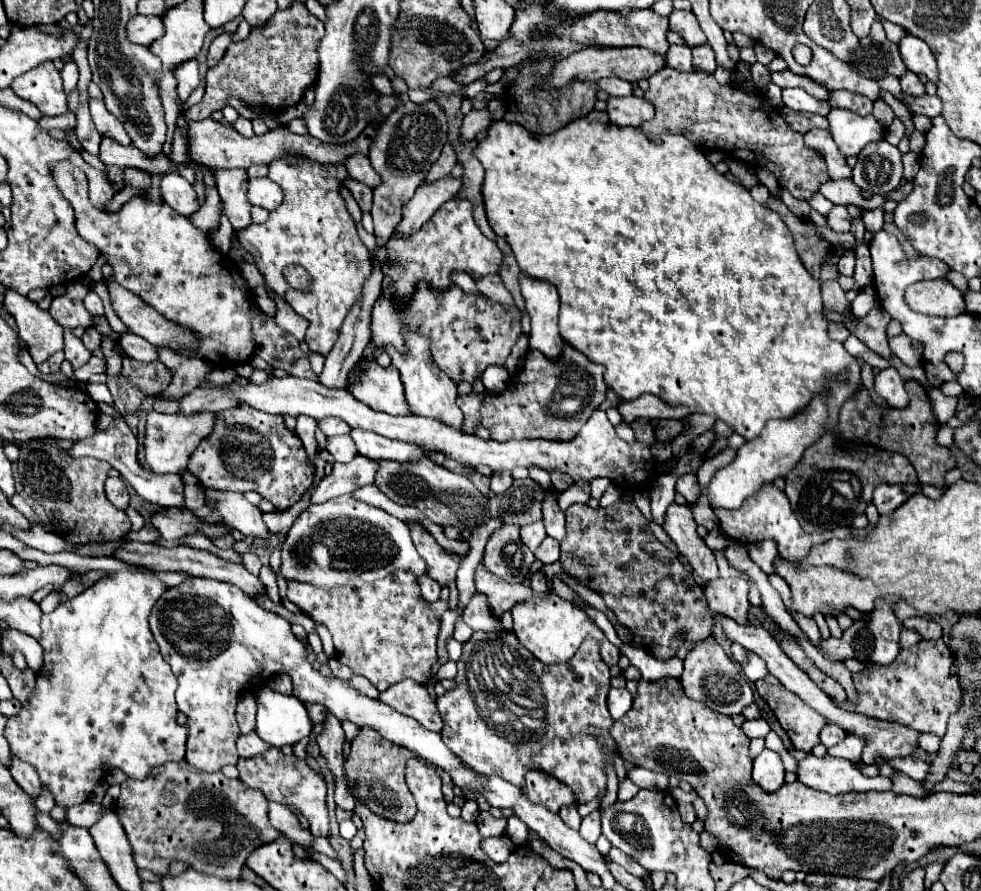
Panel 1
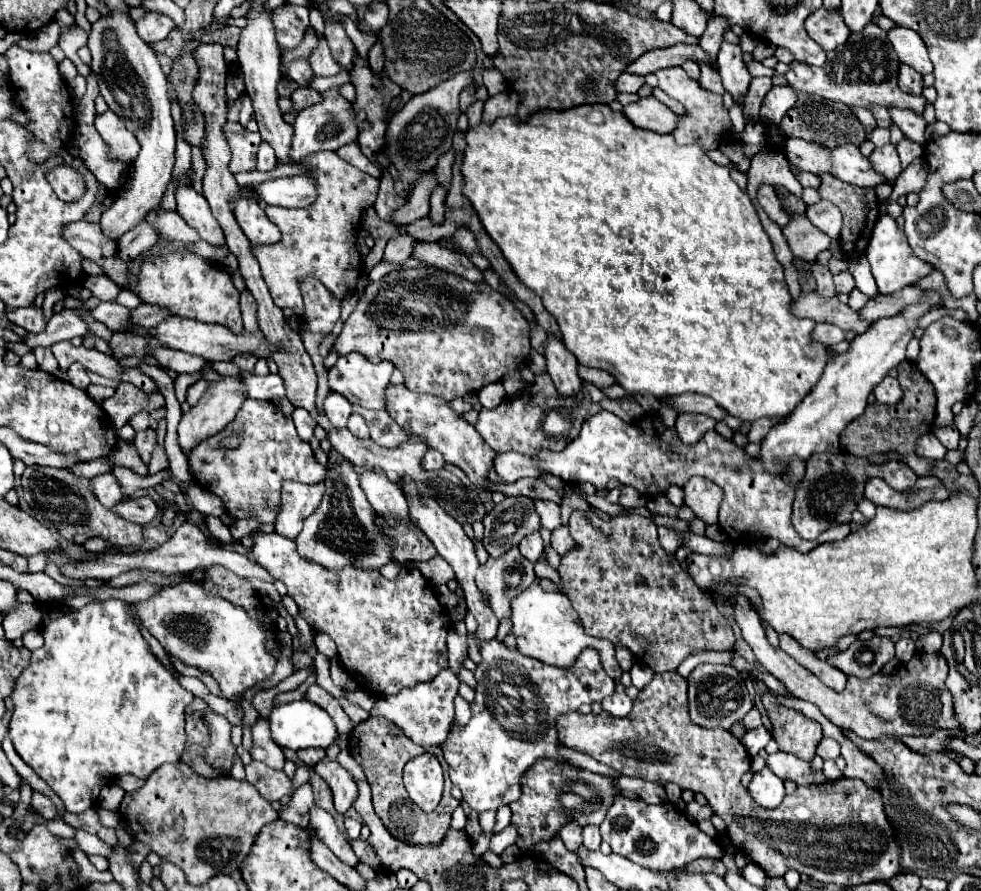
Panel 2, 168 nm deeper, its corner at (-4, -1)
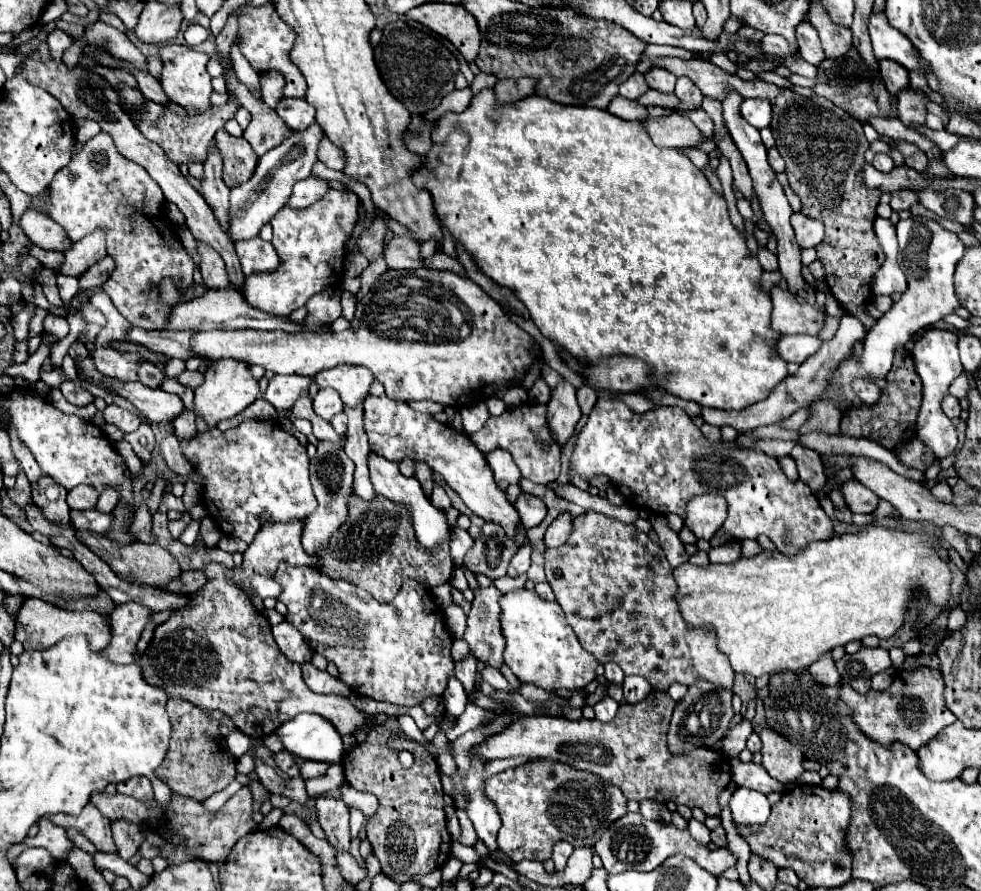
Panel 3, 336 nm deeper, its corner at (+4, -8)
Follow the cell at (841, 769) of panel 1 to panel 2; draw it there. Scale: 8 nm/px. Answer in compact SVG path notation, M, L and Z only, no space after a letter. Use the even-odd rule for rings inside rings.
M786 752L770 754L766 758L766 764L782 780L794 780L796 784L804 784L804 786L826 782L826 776L824 776L822 770L812 770L810 762L800 760L800 758L792 756L792 754L786 754Z

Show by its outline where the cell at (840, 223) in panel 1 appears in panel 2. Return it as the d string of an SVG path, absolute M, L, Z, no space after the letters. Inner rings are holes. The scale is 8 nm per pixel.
M820 200L818 204L812 204L806 208L806 216L810 218L810 222L820 228L824 234L828 234L830 238L840 238L840 230L842 230L842 212L838 210L838 206L834 206L832 202Z

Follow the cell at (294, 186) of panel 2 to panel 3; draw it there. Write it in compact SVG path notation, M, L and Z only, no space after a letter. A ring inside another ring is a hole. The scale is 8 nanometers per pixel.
M318 177L302 179L302 181L298 181L294 185L294 193L288 199L288 207L292 207L292 209L304 209L304 207L316 203L328 189L330 189L330 185L324 179L318 179Z

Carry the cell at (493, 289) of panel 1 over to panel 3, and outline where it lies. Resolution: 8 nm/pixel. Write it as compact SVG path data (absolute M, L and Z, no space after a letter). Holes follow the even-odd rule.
M392 237L384 245L384 253L388 269L418 269L422 267L422 259L418 255L416 241L408 237Z

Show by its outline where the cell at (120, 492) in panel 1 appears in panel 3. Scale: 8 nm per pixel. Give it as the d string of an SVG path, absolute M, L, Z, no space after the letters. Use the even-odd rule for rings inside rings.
M78 485L74 489L68 491L68 505L70 509L94 509L96 501L98 501L98 491L94 487L88 487L88 485Z

